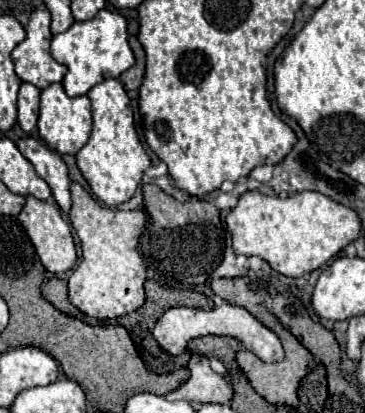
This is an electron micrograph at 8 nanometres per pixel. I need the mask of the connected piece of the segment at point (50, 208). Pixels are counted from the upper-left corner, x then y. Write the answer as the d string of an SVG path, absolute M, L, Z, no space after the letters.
M27 196L27 204L23 206L23 210L19 214L19 222L27 230L41 264L51 274L65 274L65 272L73 270L73 266L77 262L77 248L75 248L75 242L73 242L73 236L71 236L71 228L63 220L57 204L37 200L35 196Z

